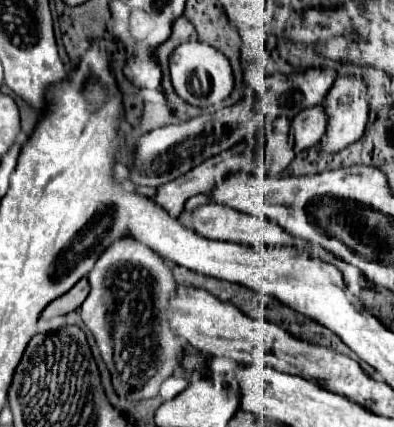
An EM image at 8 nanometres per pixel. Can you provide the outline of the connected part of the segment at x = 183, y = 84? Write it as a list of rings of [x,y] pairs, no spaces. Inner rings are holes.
[[[187,42],[177,46],[169,56],[169,72],[175,94],[197,108],[207,108],[223,102],[233,90],[233,70],[229,60],[209,44]]]

